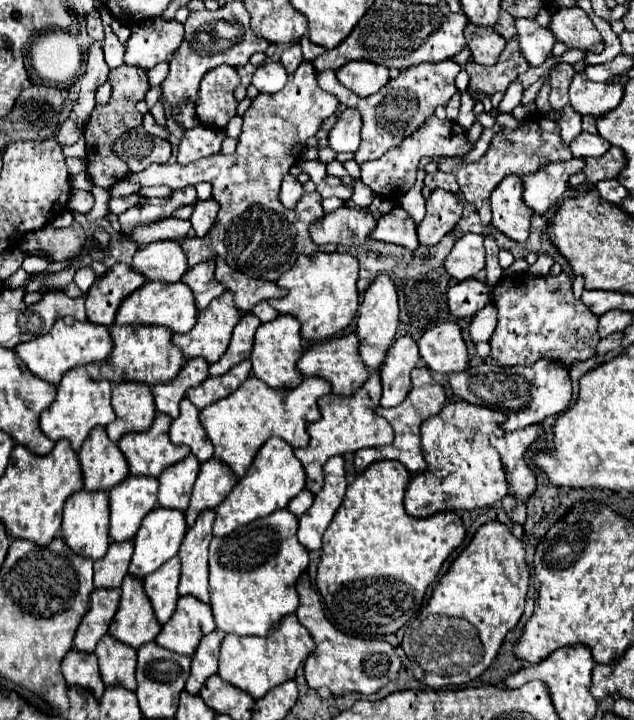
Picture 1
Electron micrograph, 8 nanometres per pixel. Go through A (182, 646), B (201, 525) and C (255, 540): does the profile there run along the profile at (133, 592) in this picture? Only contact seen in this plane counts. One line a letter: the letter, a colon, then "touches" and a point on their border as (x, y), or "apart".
A: touches (158, 632)
B: apart
C: apart

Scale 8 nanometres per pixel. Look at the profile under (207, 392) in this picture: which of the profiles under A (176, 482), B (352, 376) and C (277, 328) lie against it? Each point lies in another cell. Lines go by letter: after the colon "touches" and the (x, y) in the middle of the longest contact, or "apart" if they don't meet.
A: apart
B: apart
C: touches (251, 366)

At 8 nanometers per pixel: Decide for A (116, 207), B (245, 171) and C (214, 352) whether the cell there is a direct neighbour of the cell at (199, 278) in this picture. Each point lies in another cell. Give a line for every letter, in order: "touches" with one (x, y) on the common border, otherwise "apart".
A: apart
B: touches (202, 262)
C: touches (212, 300)

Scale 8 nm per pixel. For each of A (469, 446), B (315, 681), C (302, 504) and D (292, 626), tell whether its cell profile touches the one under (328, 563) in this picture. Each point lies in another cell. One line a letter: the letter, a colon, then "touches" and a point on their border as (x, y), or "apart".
A: touches (417, 517)
B: touches (353, 635)
C: apart
D: apart

